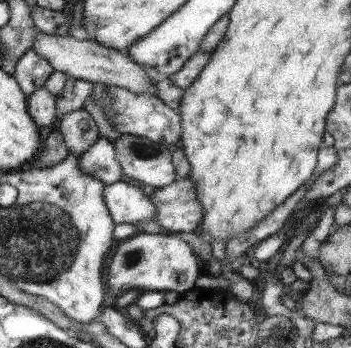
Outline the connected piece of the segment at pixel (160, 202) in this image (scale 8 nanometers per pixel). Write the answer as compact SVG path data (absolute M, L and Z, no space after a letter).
M181 179L172 182L172 185L153 190L149 197L155 209L153 219L162 230L188 237L198 230L203 208L195 200L193 187L194 183L189 179Z

